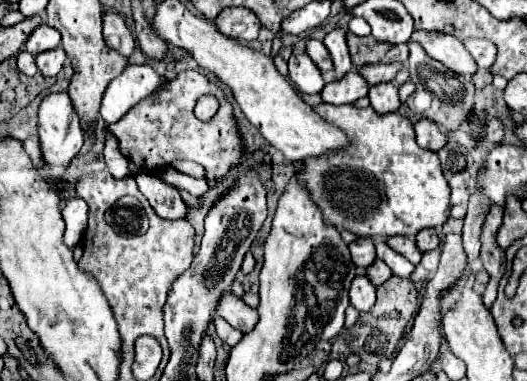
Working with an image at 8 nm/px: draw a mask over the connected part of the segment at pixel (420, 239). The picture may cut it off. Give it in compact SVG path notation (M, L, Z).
M421 230L421 232L417 234L417 246L419 246L423 252L435 250L439 244L441 244L441 238L437 236L435 230Z

